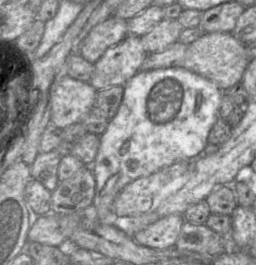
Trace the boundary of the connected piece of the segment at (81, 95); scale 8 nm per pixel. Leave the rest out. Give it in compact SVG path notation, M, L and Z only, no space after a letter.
M69 75L52 87L51 124L63 129L81 120L96 106L97 90Z

